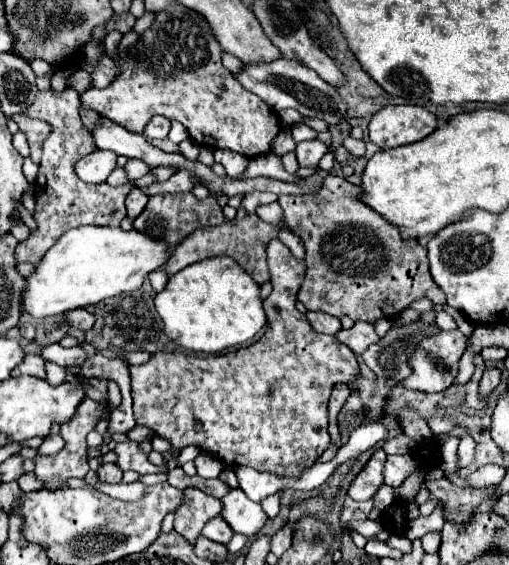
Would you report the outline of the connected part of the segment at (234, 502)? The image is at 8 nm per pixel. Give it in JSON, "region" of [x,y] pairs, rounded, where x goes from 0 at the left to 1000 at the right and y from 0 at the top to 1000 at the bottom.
{"region":[[[473,864],[450,867],[434,881],[434,888],[438,888],[434,913],[454,931],[458,942],[501,949],[525,924],[525,910],[517,906],[513,892],[493,888]]]}

